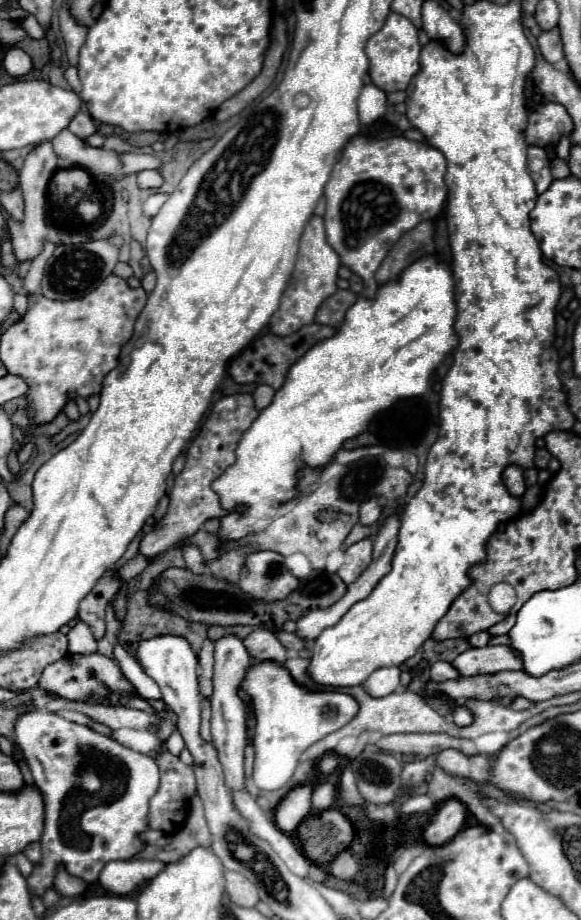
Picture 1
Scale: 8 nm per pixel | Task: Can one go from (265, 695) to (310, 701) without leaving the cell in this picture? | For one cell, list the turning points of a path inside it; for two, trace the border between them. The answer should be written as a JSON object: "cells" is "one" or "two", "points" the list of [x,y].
{"cells":"one","points":[[265,686],[290,698],[308,703]]}

